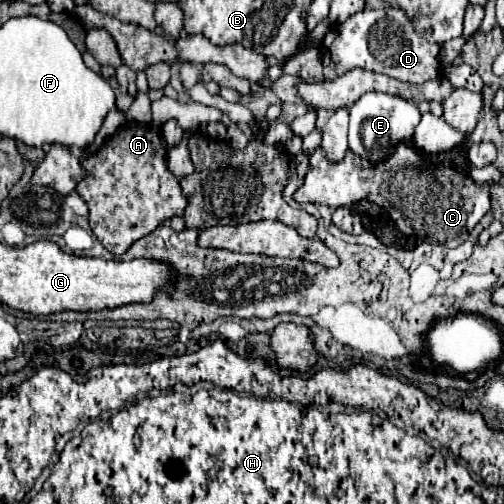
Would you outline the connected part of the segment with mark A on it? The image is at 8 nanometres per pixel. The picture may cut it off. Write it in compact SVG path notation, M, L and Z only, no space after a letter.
M126 122L116 134L112 134L96 154L84 158L82 166L86 168L86 178L76 186L76 192L86 200L90 208L90 228L102 246L112 254L124 254L136 240L148 236L158 226L174 216L184 216L188 198L182 194L178 178L166 166L166 142L150 124Z

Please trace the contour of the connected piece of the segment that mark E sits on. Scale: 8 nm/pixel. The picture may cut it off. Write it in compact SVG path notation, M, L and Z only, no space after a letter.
M382 92L364 94L350 108L350 132L348 132L350 150L370 162L380 162L382 158L390 156L390 152L398 142L412 138L418 122L420 122L420 110L414 102Z

